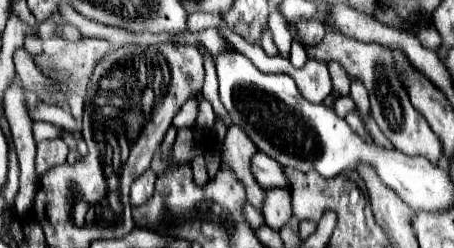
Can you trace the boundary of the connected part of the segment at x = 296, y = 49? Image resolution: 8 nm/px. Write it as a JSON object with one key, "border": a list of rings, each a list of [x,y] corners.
{"border":[[[292,41],[290,61],[292,61],[292,65],[294,65],[294,67],[300,67],[300,65],[304,65],[304,61],[306,61],[306,49],[304,49],[304,45],[300,45],[298,41]]]}

